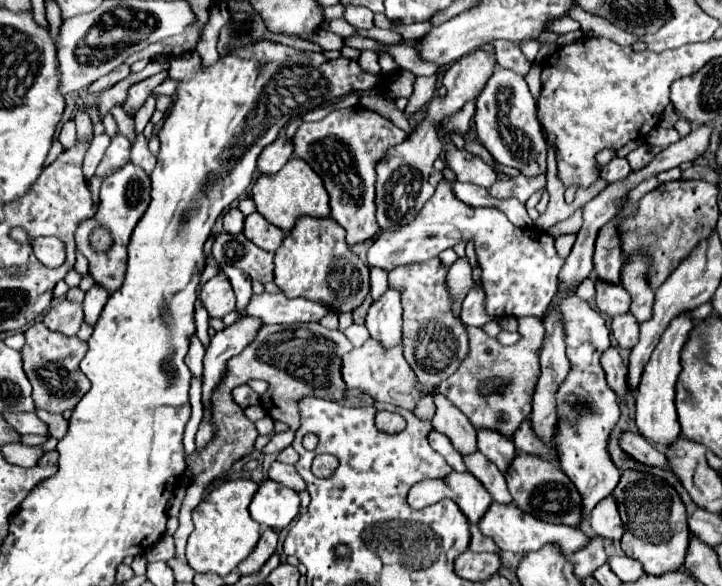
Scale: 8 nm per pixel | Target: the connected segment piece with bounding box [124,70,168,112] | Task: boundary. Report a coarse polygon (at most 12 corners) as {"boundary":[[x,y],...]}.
{"boundary":[[168,70],[138,82],[128,90],[126,112],[146,102],[152,88],[168,78]]}

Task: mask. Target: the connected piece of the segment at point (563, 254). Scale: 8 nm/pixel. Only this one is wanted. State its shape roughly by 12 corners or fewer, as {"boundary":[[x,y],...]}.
{"boundary":[[574,234],[558,236],[556,250],[560,258],[568,258]]}

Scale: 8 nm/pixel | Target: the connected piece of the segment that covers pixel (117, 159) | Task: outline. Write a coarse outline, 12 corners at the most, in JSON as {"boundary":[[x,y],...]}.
{"boundary":[[116,134],[102,158],[96,174],[130,160],[130,142]]}

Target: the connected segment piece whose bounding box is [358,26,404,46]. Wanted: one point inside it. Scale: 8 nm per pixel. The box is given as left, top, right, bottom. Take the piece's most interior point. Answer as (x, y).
(388, 37)

